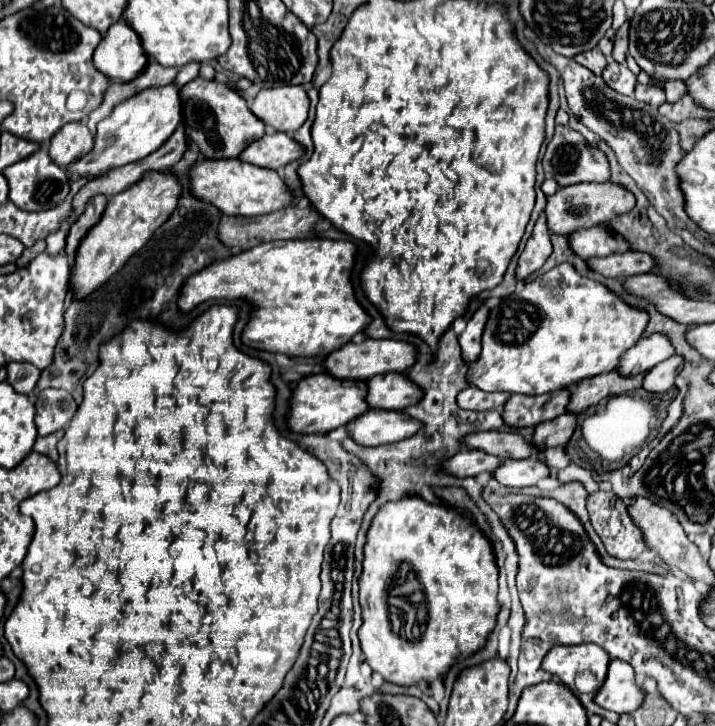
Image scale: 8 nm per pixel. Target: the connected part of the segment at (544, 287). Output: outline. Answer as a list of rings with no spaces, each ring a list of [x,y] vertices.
[[[563,263],[547,271],[543,277],[525,283],[523,289],[503,297],[497,307],[491,309],[481,337],[481,355],[467,371],[467,383],[479,387],[485,393],[507,391],[521,395],[543,395],[581,379],[609,373],[617,367],[621,355],[631,349],[647,327],[647,313],[625,305],[615,293],[597,281],[581,277],[573,265]]]

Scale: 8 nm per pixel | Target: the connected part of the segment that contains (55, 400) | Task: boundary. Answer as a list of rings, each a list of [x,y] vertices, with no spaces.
[[[43,389],[35,403],[35,425],[39,435],[49,435],[63,429],[75,411],[77,405],[71,393],[63,389]]]

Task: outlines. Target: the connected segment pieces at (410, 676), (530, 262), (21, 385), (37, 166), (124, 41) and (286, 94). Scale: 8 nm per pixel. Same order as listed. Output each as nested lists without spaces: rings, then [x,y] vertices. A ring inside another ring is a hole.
[[[405,497],[401,501],[395,503],[387,503],[383,505],[383,509],[379,509],[379,513],[375,515],[371,529],[367,533],[367,543],[365,543],[365,559],[363,559],[363,573],[359,577],[359,603],[363,609],[363,625],[359,629],[359,641],[361,641],[361,649],[367,657],[369,667],[375,673],[381,673],[385,681],[401,685],[401,687],[409,687],[409,685],[417,685],[417,683],[427,683],[431,685],[435,679],[443,679],[449,669],[461,661],[471,657],[473,653],[477,653],[479,649],[485,647],[489,633],[493,631],[495,623],[497,623],[497,613],[499,613],[499,603],[497,603],[497,579],[499,579],[499,569],[493,563],[493,549],[491,543],[487,541],[487,537],[473,525],[473,521],[465,515],[459,515],[453,507],[449,505],[433,505],[423,501],[421,497]],[[401,565],[407,565],[409,571],[413,571],[415,577],[415,591],[407,597],[391,597],[391,583],[397,579],[397,573],[401,569]]]
[[[541,215],[539,221],[535,223],[533,235],[527,241],[523,255],[519,257],[519,265],[517,265],[517,271],[515,271],[517,281],[525,281],[531,273],[535,273],[539,267],[543,267],[543,263],[547,261],[549,255],[551,255],[549,229],[547,229],[547,219]]]
[[[11,363],[7,365],[7,383],[17,391],[17,393],[25,393],[29,395],[37,381],[39,381],[39,369],[35,369],[35,365],[19,365],[19,363]]]
[[[41,143],[41,149],[35,151],[31,157],[17,161],[15,165],[9,165],[3,171],[3,175],[9,181],[9,199],[15,201],[15,205],[19,205],[19,209],[31,209],[31,211],[51,209],[51,207],[63,203],[63,199],[69,193],[67,173],[65,173],[65,169],[61,169],[59,165],[53,163],[53,159],[49,157],[47,143]]]
[[[117,21],[105,33],[93,53],[95,67],[113,81],[131,81],[147,65],[147,53],[143,51],[139,35],[127,21]]]
[[[303,87],[261,89],[251,111],[275,131],[297,131],[307,121],[309,97]]]

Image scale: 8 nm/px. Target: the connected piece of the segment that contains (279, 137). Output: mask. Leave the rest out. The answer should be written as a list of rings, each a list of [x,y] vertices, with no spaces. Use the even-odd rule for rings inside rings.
[[[273,133],[251,141],[245,147],[245,151],[239,155],[239,159],[253,163],[257,167],[279,169],[279,167],[285,167],[289,161],[299,159],[301,155],[303,155],[303,149],[299,143],[289,139],[285,133]]]

